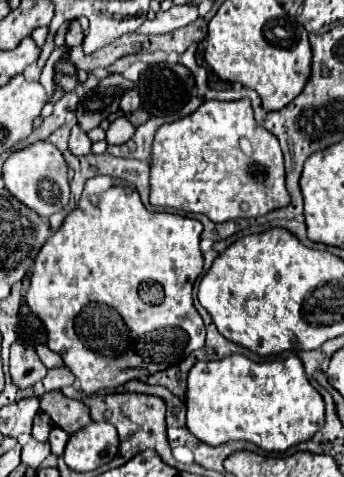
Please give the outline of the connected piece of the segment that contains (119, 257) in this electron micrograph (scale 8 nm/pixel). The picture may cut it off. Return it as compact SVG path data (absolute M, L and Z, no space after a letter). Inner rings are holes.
M95 176L85 184L85 190L83 190L83 196L81 196L77 208L65 218L63 226L43 244L41 252L37 254L33 272L31 272L31 284L25 294L25 302L29 304L33 314L41 318L41 322L47 330L47 346L63 358L65 366L75 374L75 378L79 380L81 390L85 394L95 394L103 388L117 388L133 378L151 376L159 370L165 370L167 366L173 366L175 362L183 362L183 358L187 358L191 352L205 346L205 324L193 306L193 284L203 270L203 254L199 250L201 230L203 230L203 226L195 218L147 210L139 200L137 190L123 180Z

